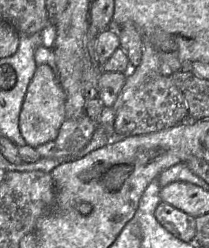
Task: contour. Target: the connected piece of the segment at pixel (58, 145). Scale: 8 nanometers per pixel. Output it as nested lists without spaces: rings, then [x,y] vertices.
[[[85,114],[65,120],[56,139],[35,148],[41,158],[69,159],[80,152],[91,140],[97,125]]]

